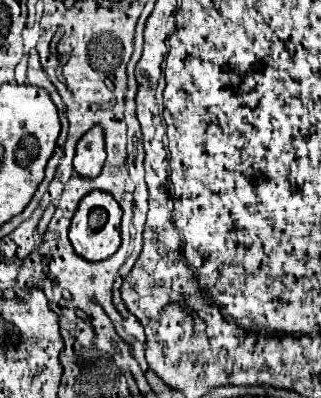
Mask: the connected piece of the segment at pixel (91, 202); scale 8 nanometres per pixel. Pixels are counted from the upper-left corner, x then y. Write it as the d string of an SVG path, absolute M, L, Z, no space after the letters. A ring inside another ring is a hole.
M93 190L87 196L83 196L79 206L77 206L77 212L75 212L75 216L71 220L71 228L69 228L69 240L71 240L71 244L73 244L73 248L79 256L83 256L87 260L105 260L111 254L115 254L119 244L121 244L119 224L121 224L121 208L115 202L115 198L111 194L101 192L101 190ZM95 208L107 212L107 220L103 224L93 224L91 222L91 216L93 216Z

